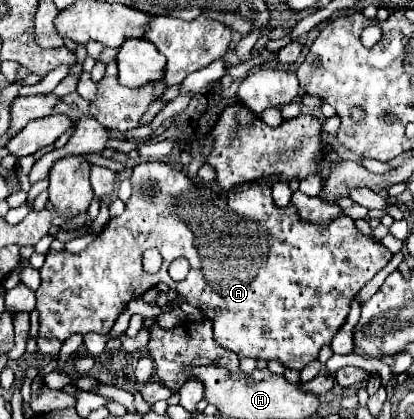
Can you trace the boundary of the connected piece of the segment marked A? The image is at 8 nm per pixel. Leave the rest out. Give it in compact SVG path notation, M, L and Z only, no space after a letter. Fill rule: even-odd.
M148 161L148 163L140 163L132 169L132 175L130 175L130 181L132 181L132 197L128 199L126 203L126 211L114 219L110 219L104 227L104 231L98 235L98 239L86 247L86 251L82 253L70 253L70 251L54 251L50 249L46 253L46 263L44 267L40 269L40 277L42 277L42 285L38 287L36 291L36 309L40 313L40 337L48 337L48 339L58 339L58 341L66 341L70 335L74 333L80 333L80 335L86 335L86 333L98 333L98 335L108 335L114 321L118 319L118 315L124 311L126 303L134 297L140 297L144 291L152 289L156 283L166 283L170 289L174 289L178 295L184 297L186 303L194 305L194 307L200 307L204 309L206 317L210 317L214 321L214 341L236 353L240 359L242 357L252 357L252 359L266 359L266 361L280 361L282 365L286 365L288 369L304 369L310 361L314 361L318 357L318 351L322 345L328 345L332 341L332 337L338 333L338 329L344 325L346 321L346 315L350 311L350 301L352 297L380 271L384 269L390 259L392 259L392 253L382 245L382 243L374 243L370 239L366 239L354 225L354 219L352 217L338 217L334 219L330 225L326 227L320 227L320 225L312 225L312 223L304 223L300 221L296 209L292 205L288 205L286 209L278 209L274 205L274 199L272 199L272 191L266 183L252 183L248 187L242 187L242 189L234 189L234 191L222 191L222 189L214 189L214 187L198 187L194 185L184 173L176 171L172 165L164 163L164 161ZM146 249L158 249L162 253L162 269L156 273L156 275L150 275L144 271L142 267L142 253ZM176 257L186 257L190 261L190 273L184 281L176 283L168 277L168 265L176 259Z

